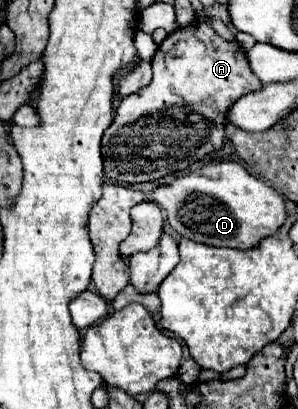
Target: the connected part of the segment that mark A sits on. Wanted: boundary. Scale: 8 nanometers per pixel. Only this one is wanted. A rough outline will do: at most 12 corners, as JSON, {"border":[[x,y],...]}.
{"border":[[209,16],[121,100],[105,174],[155,182],[217,150],[221,106],[261,88]]}

